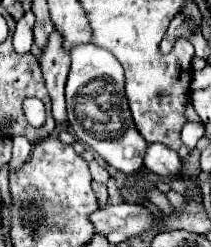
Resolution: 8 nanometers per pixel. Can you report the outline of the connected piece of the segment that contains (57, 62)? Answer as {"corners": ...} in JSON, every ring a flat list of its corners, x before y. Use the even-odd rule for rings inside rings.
{"corners":[[57,31,51,33,47,47,39,55,39,63,53,103,53,119,65,123,65,81,69,73,69,53,65,51,65,47,61,47,61,35,57,35]]}

